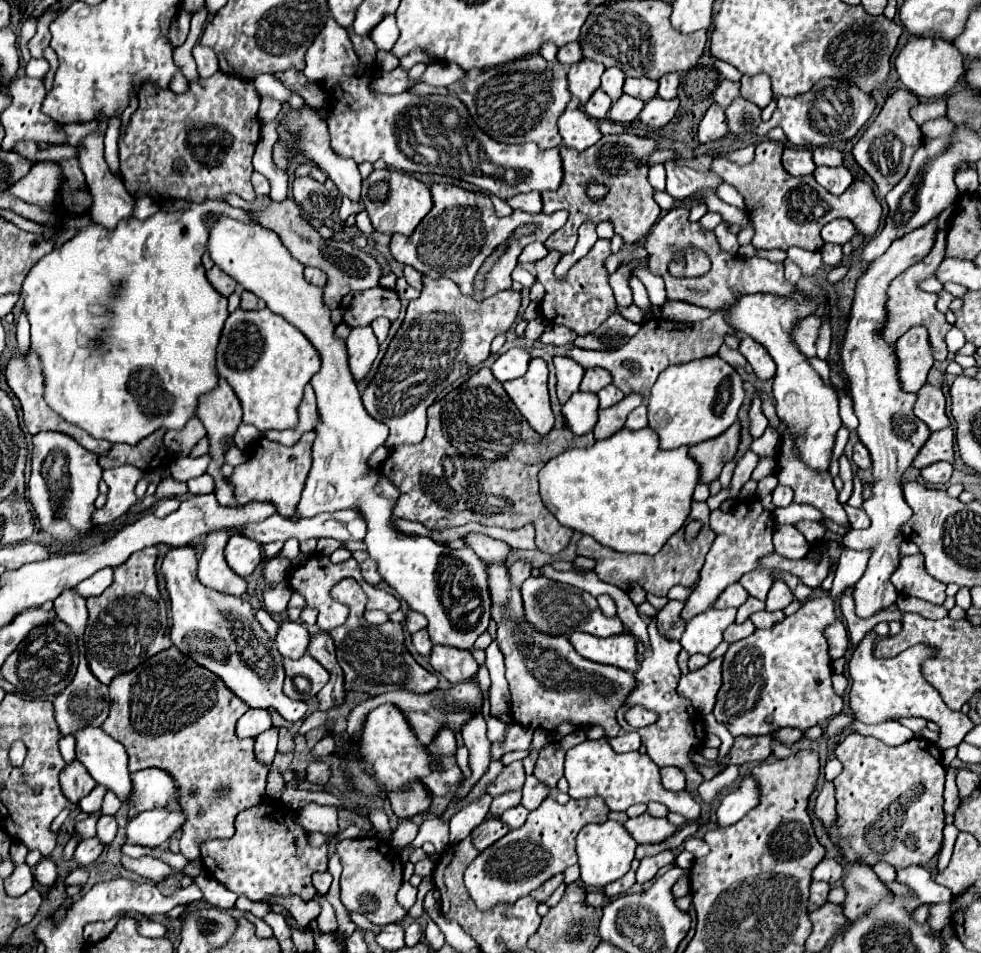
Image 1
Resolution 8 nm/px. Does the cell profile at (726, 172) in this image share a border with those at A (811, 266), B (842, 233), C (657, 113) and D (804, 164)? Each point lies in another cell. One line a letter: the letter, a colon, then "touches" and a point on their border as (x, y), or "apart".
A: touches (802, 249)
B: touches (832, 220)
C: apart
D: touches (787, 170)

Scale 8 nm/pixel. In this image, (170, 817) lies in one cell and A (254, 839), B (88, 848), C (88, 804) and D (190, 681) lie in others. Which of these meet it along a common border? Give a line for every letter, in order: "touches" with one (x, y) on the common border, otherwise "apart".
A: apart
B: apart
C: apart
D: touches (184, 818)

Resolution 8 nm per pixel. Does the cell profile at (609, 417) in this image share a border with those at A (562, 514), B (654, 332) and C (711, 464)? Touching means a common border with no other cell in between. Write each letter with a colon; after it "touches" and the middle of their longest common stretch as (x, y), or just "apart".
A: touches (611, 435)
B: touches (637, 394)
C: apart

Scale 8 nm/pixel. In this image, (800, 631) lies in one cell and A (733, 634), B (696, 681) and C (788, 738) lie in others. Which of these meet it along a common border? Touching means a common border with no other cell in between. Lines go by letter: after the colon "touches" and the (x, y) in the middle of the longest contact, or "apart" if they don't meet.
A: touches (743, 637)
B: touches (720, 686)
C: touches (787, 727)

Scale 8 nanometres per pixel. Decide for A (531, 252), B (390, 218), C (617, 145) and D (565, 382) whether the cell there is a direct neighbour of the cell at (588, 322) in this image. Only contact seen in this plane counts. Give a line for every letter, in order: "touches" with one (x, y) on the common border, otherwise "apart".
A: touches (543, 257)
B: apart
C: touches (555, 250)
D: apart

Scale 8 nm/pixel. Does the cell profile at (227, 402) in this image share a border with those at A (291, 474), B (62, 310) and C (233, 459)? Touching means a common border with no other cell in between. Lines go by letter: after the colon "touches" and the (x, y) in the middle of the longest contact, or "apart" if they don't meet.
A: touches (233, 491)
B: touches (204, 394)
C: touches (224, 454)

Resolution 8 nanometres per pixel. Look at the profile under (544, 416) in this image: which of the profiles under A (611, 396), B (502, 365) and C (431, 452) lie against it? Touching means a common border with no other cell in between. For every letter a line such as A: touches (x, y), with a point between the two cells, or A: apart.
A: apart
B: touches (520, 376)
C: touches (523, 415)

